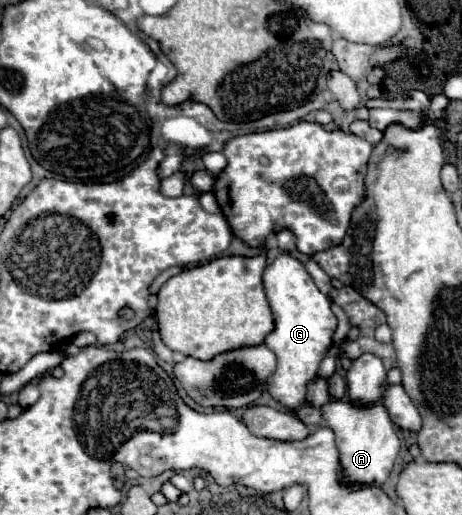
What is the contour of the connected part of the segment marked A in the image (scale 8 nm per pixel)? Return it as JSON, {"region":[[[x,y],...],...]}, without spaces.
{"region":[[[327,402],[321,406],[321,414],[323,414],[323,424],[327,424],[335,432],[341,482],[345,486],[351,484],[381,486],[389,478],[389,472],[401,448],[395,424],[391,422],[383,404],[377,402],[371,408],[357,408],[349,402]]]}

